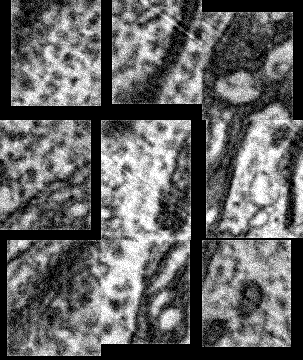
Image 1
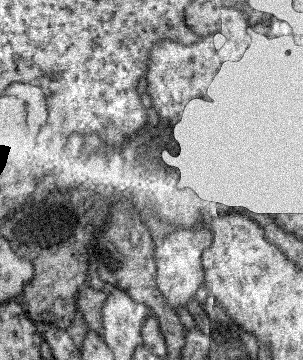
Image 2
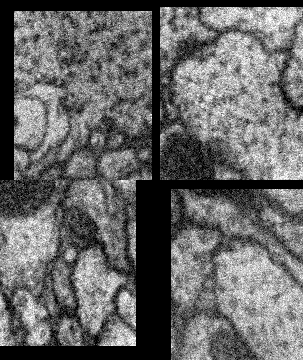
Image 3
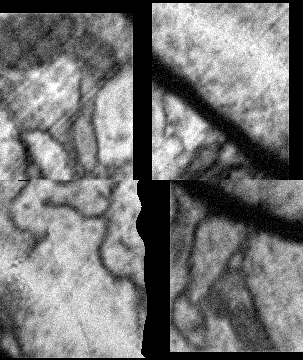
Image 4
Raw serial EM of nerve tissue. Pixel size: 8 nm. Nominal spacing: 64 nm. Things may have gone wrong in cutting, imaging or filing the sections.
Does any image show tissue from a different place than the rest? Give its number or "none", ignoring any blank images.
1

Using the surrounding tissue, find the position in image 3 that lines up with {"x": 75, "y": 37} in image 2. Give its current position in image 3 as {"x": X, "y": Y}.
{"x": 99, "y": 36}

